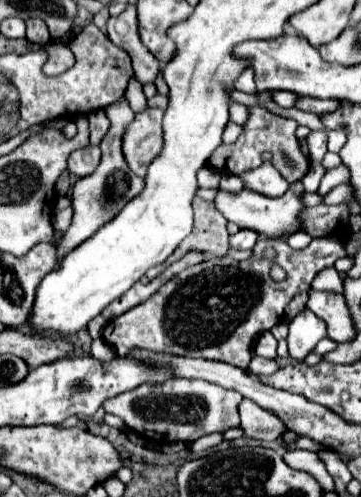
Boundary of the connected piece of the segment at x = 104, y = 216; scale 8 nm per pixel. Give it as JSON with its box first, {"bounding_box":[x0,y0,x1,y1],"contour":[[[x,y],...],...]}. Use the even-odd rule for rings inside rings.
{"bounding_box":[57,95,145,261],"contour":[[[123,95],[121,99],[117,99],[113,105],[107,105],[105,107],[105,115],[109,117],[111,121],[111,129],[107,131],[107,135],[103,137],[101,141],[101,151],[103,151],[103,157],[101,157],[101,163],[99,167],[79,179],[73,187],[73,223],[71,227],[65,231],[65,237],[61,241],[61,245],[57,247],[57,261],[63,259],[65,253],[69,253],[71,249],[75,249],[79,243],[83,243],[87,237],[91,237],[101,225],[105,225],[109,219],[113,219],[135,195],[139,195],[143,189],[145,189],[145,179],[141,177],[135,177],[131,171],[129,171],[129,165],[125,161],[125,155],[121,153],[121,135],[125,133],[125,125],[129,125],[129,121],[133,121],[133,111],[129,107],[129,101],[127,97]]]}

